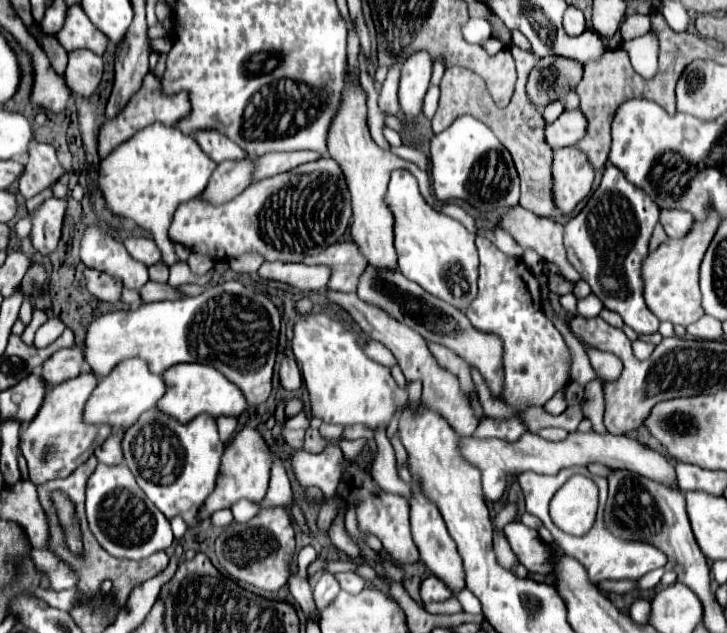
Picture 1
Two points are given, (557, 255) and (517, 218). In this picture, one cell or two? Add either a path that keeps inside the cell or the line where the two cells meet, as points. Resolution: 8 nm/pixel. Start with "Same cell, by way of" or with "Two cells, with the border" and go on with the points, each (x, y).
Same cell, by way of (539, 233)

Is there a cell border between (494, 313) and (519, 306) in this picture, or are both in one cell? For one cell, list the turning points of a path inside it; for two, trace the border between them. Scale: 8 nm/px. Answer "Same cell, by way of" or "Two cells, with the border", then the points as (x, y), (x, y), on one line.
Same cell, by way of (506, 311)

